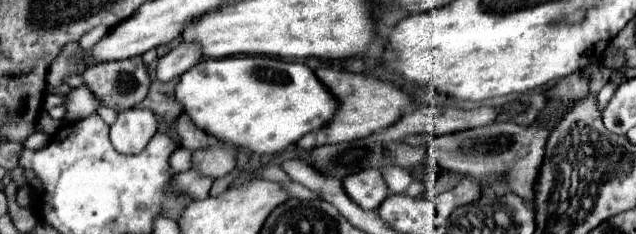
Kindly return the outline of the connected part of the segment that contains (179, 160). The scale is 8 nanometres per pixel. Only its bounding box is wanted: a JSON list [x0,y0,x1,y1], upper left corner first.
[168,148,192,172]

